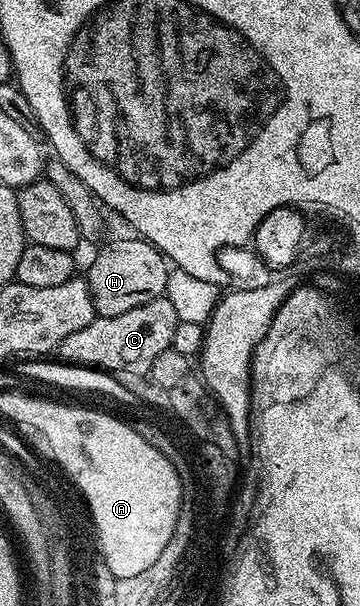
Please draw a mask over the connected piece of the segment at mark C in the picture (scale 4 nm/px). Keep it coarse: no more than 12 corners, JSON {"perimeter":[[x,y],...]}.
{"perimeter":[[167,297],[94,316],[57,344],[71,365],[144,378],[171,348]]}

